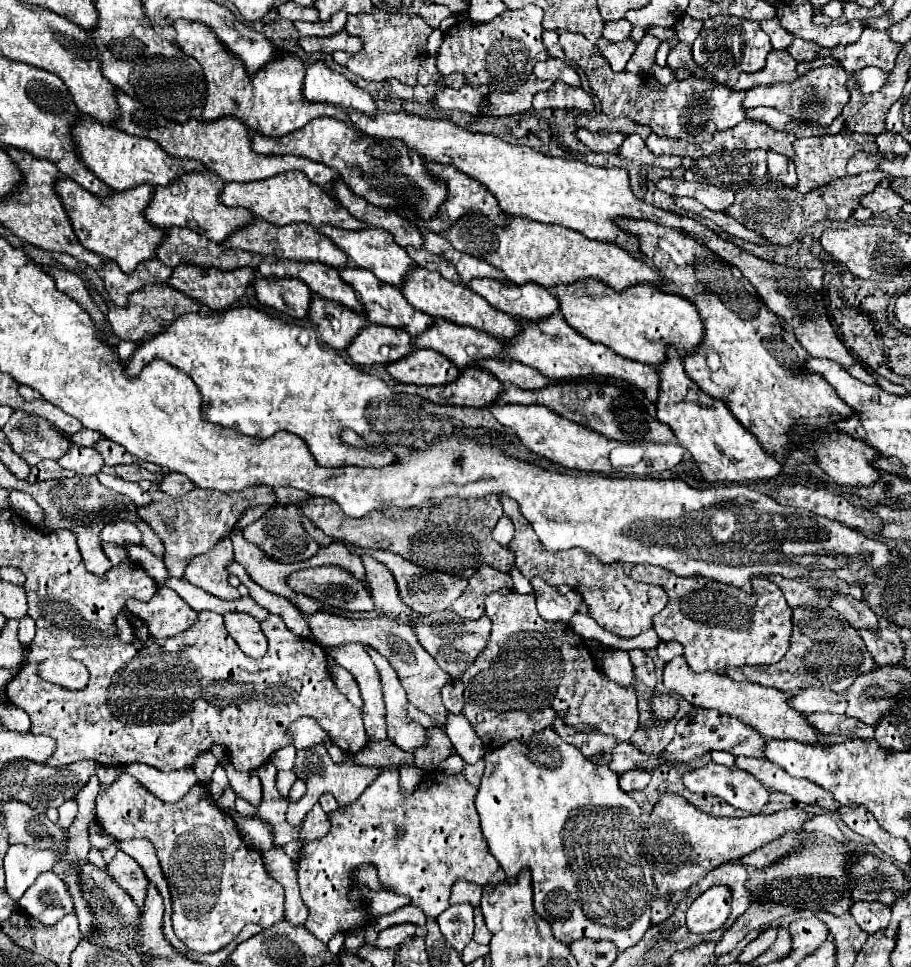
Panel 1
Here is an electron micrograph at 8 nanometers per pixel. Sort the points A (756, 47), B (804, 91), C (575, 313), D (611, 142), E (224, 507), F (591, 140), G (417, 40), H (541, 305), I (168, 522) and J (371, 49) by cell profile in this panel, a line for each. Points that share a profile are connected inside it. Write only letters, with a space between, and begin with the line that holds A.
A
B
C
D F
E I
G J
H

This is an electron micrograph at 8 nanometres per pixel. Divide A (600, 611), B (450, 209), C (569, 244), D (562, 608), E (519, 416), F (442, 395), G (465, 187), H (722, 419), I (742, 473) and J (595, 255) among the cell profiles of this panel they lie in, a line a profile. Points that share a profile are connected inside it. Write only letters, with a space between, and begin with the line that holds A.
A
B G
C J
D
E
F
H I

